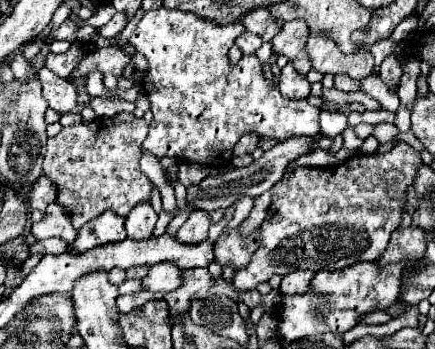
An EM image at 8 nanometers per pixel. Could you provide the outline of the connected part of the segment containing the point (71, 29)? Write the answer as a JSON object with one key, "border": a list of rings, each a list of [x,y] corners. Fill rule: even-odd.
{"border":[[[66,19],[66,21],[54,31],[54,37],[56,37],[56,39],[64,39],[64,41],[74,43],[74,41],[76,41],[76,33],[78,33],[76,23],[72,23],[70,19]]]}

